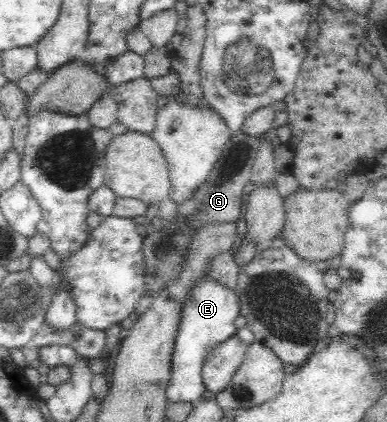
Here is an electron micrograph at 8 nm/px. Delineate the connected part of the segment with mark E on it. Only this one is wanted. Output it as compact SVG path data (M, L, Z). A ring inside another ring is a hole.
M208 276L202 277L194 289L186 296L181 313L181 323L177 327L170 380L166 387L166 397L169 403L196 403L203 399L206 391L203 382L202 365L207 355L235 335L237 327L233 324L240 313L240 302L234 290L229 290Z

